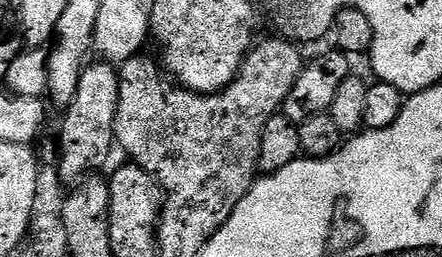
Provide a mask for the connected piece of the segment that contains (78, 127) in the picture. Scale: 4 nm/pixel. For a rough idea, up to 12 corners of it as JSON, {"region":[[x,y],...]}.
{"region":[[88,63],[62,113],[59,176],[74,185],[116,147],[119,73]]}

